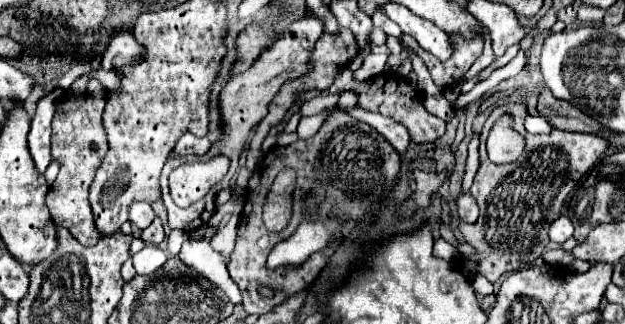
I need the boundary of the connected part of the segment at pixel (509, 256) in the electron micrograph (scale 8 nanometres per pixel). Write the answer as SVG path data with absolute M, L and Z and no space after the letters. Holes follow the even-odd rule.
M506 103L496 107L488 115L480 133L480 167L470 189L480 207L480 217L472 225L460 223L460 231L466 243L470 243L478 251L466 261L466 269L474 275L482 273L490 283L496 283L504 273L514 273L532 265L532 261L542 255L544 247L550 243L548 227L560 215L568 193L608 149L606 139L590 133L570 133L554 129L552 135L532 135L528 131L522 131L524 137L530 137L526 159L508 165L494 165L486 155L486 139L490 127L502 113L514 115L514 121L524 121L528 117L526 103ZM528 207L536 207L536 221L530 221Z

